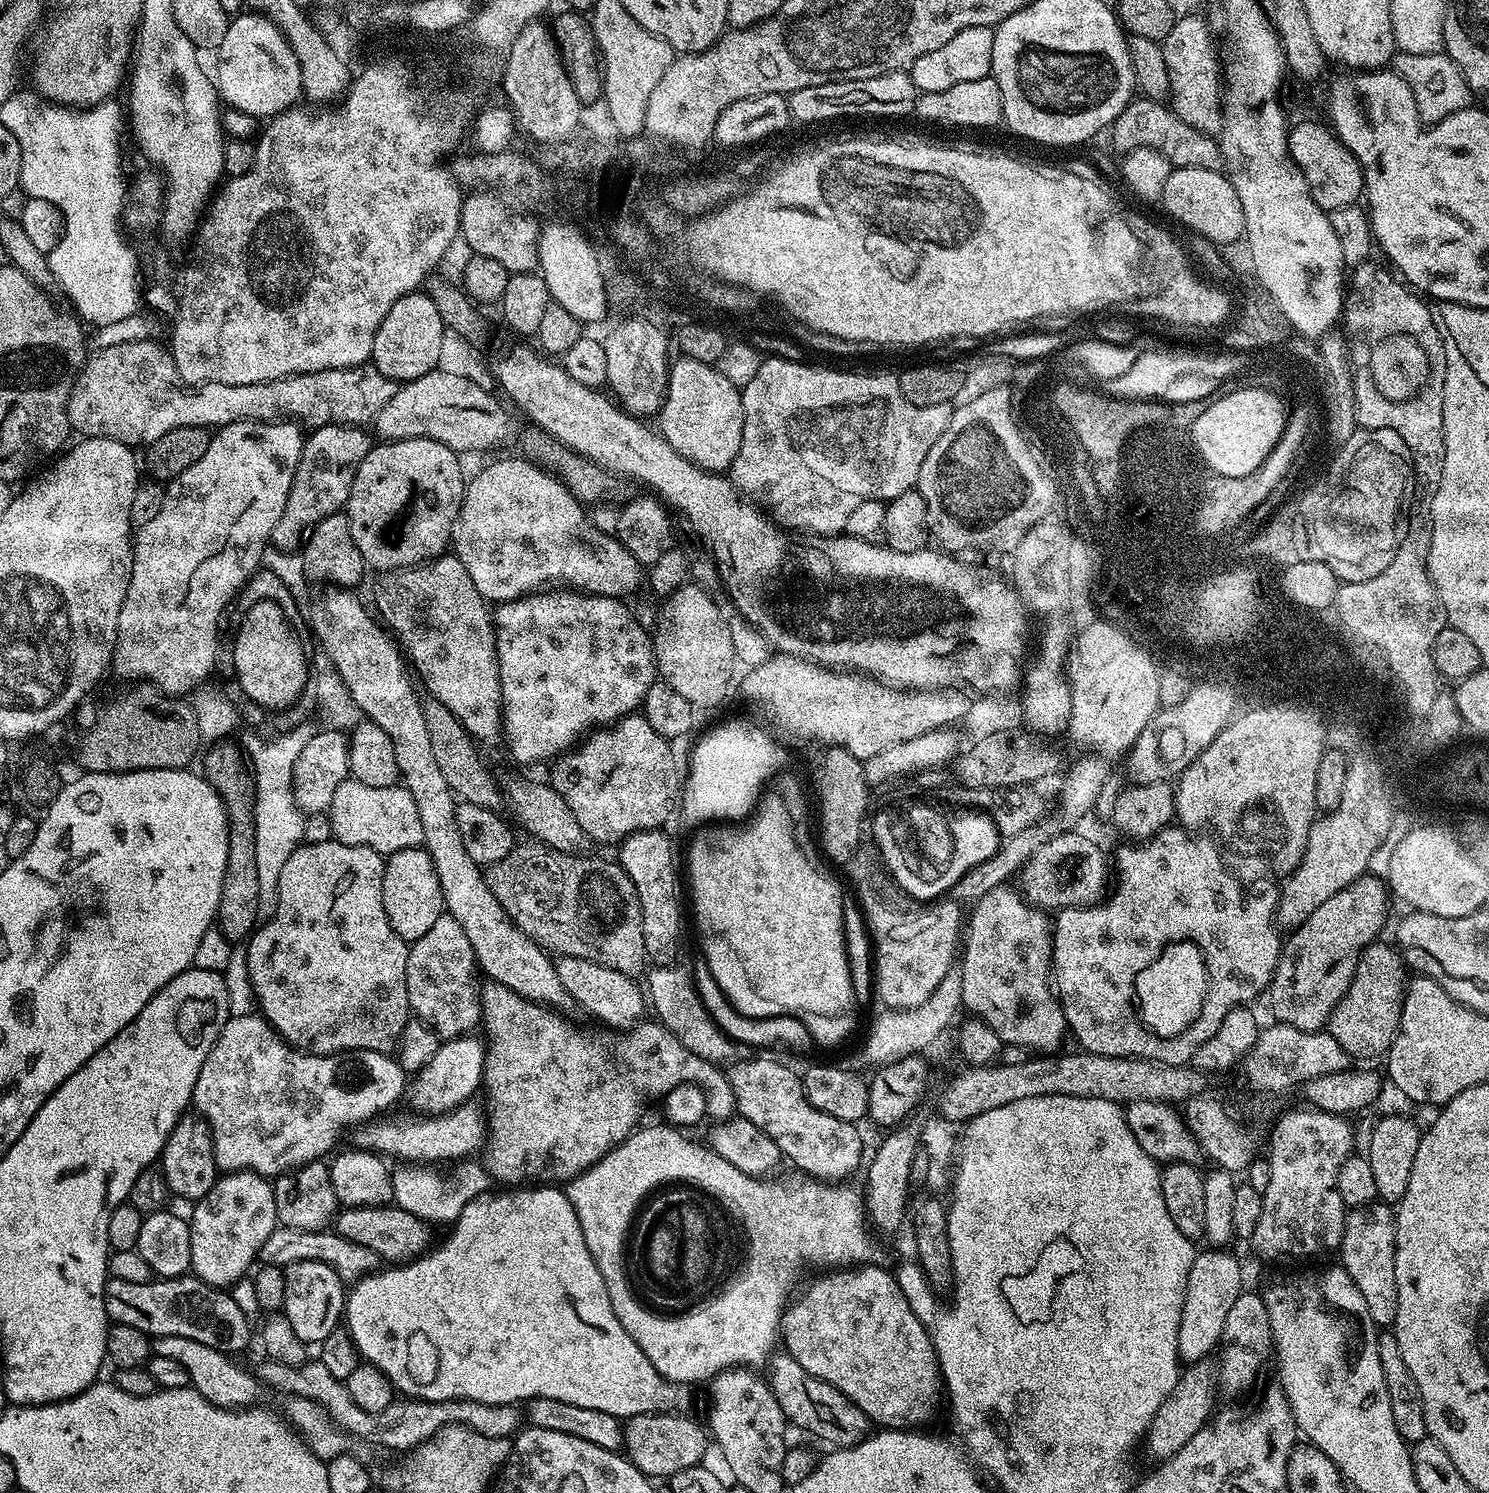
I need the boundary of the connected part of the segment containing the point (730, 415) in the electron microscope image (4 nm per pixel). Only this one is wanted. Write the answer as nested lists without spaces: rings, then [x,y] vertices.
[[[687,358],[677,361],[668,374],[668,398],[658,413],[658,431],[682,458],[708,472],[727,473],[742,446],[741,389],[733,386],[719,367]]]

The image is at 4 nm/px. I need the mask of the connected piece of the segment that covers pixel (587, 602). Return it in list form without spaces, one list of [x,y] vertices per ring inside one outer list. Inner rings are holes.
[[[561,588],[561,592],[540,590],[519,600],[503,601],[494,612],[502,736],[508,739],[508,748],[520,764],[559,757],[573,747],[575,740],[583,741],[593,730],[633,715],[643,705],[646,690],[658,680],[649,629],[636,621],[623,599]]]

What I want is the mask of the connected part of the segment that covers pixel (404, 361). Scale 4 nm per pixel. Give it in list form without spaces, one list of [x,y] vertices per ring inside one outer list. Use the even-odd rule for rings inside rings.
[[[417,290],[398,298],[390,306],[390,314],[382,318],[378,334],[374,334],[372,359],[370,363],[386,378],[397,382],[407,382],[422,378],[422,374],[437,371],[440,355],[444,352],[446,329],[442,314],[434,307],[434,302],[423,291]]]

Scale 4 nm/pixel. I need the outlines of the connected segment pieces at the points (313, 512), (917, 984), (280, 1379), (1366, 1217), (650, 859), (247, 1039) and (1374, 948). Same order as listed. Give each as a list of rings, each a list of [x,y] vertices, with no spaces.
[[[327,424],[315,429],[305,439],[300,461],[294,470],[294,482],[290,486],[290,498],[286,498],[286,510],[278,518],[278,526],[272,531],[271,547],[280,552],[292,552],[303,545],[305,539],[322,522],[322,518],[333,516],[347,505],[350,486],[362,458],[374,446],[368,441],[363,427],[350,424]]]
[[[944,898],[936,905],[937,908],[930,908],[934,906],[924,906],[921,912],[906,912],[906,910],[898,910],[896,913],[896,920],[892,920],[892,928],[888,928],[888,924],[876,924],[876,932],[872,936],[880,936],[880,945],[874,948],[874,992],[880,1000],[885,1009],[909,1009],[922,1006],[924,1002],[929,998],[930,994],[934,993],[935,987],[938,986],[938,982],[945,977],[947,970],[949,970],[952,962],[958,954],[958,940],[956,944],[956,938],[961,937],[962,934],[962,916],[960,920],[960,908],[961,905],[957,901],[951,898]]]
[[[309,1358],[294,1366],[270,1359],[265,1359],[263,1363],[254,1368],[261,1385],[269,1384],[274,1391],[285,1392],[288,1398],[312,1400],[341,1432],[349,1437],[357,1436],[368,1444],[381,1444],[384,1448],[410,1450],[423,1440],[428,1440],[443,1424],[466,1424],[478,1430],[478,1434],[486,1434],[490,1438],[511,1437],[517,1431],[516,1423],[520,1420],[521,1409],[517,1405],[483,1404],[477,1400],[400,1398],[386,1406],[386,1410],[367,1412],[358,1406],[358,1402],[354,1402],[354,1398],[350,1398],[347,1383],[336,1380],[319,1358]]]
[[[1372,1202],[1347,1213],[1338,1255],[1339,1263],[1350,1274],[1354,1286],[1358,1286],[1366,1301],[1366,1310],[1378,1326],[1395,1325],[1398,1302],[1398,1278],[1394,1278],[1394,1254],[1396,1253],[1396,1213],[1383,1202]]]
[[[649,830],[628,836],[619,845],[618,863],[626,870],[640,899],[644,955],[653,965],[672,966],[680,952],[680,896],[676,893],[676,860],[663,831]]]
[[[253,1014],[251,1016],[232,1016],[222,1026],[206,1062],[202,1062],[202,1070],[198,1070],[198,1082],[194,1086],[191,1107],[198,1113],[199,1119],[208,1124],[212,1132],[212,1146],[217,1169],[221,1173],[242,1172],[251,1170],[265,1178],[275,1178],[285,1175],[289,1170],[295,1170],[304,1164],[310,1164],[313,1160],[327,1157],[327,1152],[336,1144],[336,1139],[344,1131],[355,1129],[373,1118],[379,1117],[396,1099],[403,1097],[406,1092],[406,1073],[400,1066],[400,1061],[393,1058],[387,1052],[375,1052],[374,1050],[345,1050],[333,1052],[330,1056],[318,1056],[311,1052],[301,1051],[293,1047],[264,1019],[263,1015]]]
[[[1373,942],[1364,947],[1346,994],[1328,1016],[1326,1031],[1350,1058],[1383,1057],[1392,1047],[1400,1028],[1406,991],[1406,965],[1403,956],[1391,943],[1380,943]]]

